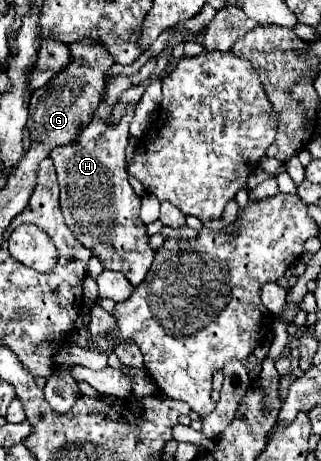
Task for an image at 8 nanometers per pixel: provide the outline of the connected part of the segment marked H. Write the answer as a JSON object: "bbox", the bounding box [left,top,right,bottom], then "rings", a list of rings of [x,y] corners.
{"bbox":[50,56,156,286],"rings":[[[152,56],[132,76],[118,74],[108,78],[104,90],[106,96],[98,104],[90,124],[80,132],[78,140],[72,142],[70,146],[62,146],[50,152],[62,188],[60,206],[66,224],[72,228],[72,232],[76,232],[78,240],[84,246],[88,246],[88,250],[92,250],[94,256],[102,260],[104,268],[120,270],[134,286],[138,286],[144,280],[154,260],[154,250],[148,246],[146,226],[140,220],[140,196],[136,196],[136,192],[132,190],[126,172],[126,146],[130,138],[128,128],[138,104],[134,102],[128,104],[118,124],[112,124],[110,116],[122,92],[150,78],[154,68],[156,68],[156,56]]]}

